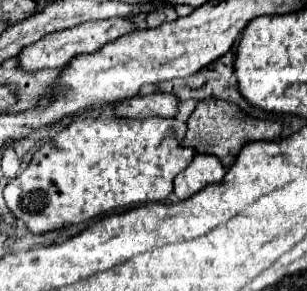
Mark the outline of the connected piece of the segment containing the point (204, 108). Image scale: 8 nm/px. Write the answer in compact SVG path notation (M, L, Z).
M205 99L205 101L199 101L199 105L195 107L195 111L191 113L191 117L187 119L187 135L183 139L183 145L185 147L193 147L197 153L207 153L207 155L215 155L225 169L231 167L231 163L235 161L237 153L241 151L241 147L249 141L261 141L261 139L269 139L269 135L275 135L277 139L277 133L267 133L267 127L265 123L257 121L257 119L251 119L247 117L245 113L241 113L237 109L237 105L231 105L231 107L225 107L221 111L221 103L229 103L229 101L221 101L221 99Z

